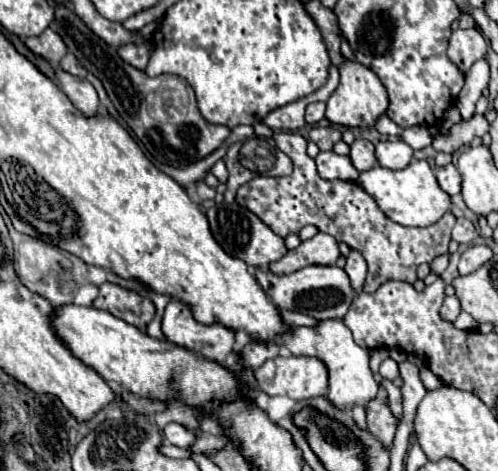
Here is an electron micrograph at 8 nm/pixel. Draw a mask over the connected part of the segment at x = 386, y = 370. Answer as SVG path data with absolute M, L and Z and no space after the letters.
M385 359L385 361L381 363L381 367L379 367L379 373L381 373L385 379L393 381L395 377L399 377L399 367L397 367L397 363L395 363L393 359Z

